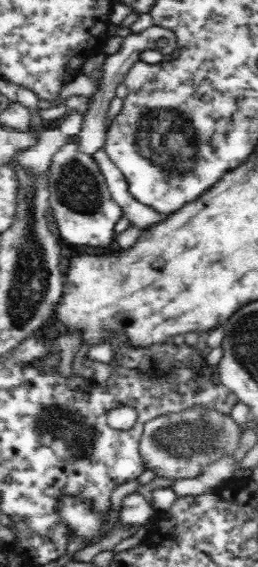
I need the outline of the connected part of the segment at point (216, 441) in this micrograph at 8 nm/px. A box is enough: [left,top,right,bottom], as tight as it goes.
[139,410,240,478]

